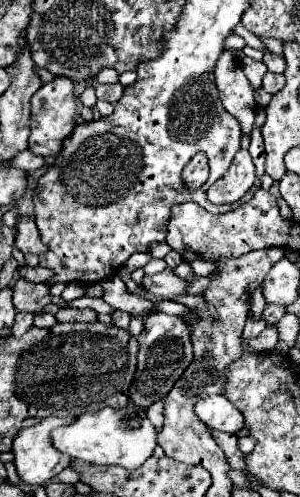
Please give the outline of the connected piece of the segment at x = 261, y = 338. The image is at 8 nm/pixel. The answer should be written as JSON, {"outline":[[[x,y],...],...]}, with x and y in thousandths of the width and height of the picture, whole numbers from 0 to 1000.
{"outline":[[[887,658],[860,678],[807,682],[807,690],[813,690],[813,698],[840,698],[840,706],[913,702],[927,690],[927,666],[920,666],[920,658]]]}

